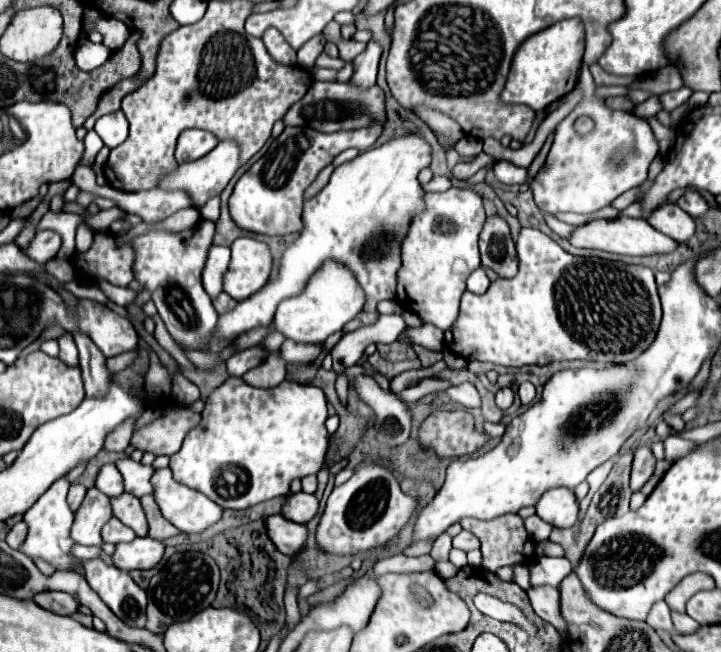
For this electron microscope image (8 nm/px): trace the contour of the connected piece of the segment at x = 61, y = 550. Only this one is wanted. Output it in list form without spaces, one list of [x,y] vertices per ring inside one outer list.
[[[60,478],[60,482],[54,482],[34,504],[32,508],[24,514],[24,520],[28,524],[28,536],[26,542],[22,544],[22,552],[28,556],[42,556],[46,562],[50,562],[56,570],[68,570],[70,562],[74,556],[70,554],[70,548],[74,546],[70,538],[70,526],[74,520],[74,512],[66,504],[66,494],[68,494],[70,482],[68,478]]]

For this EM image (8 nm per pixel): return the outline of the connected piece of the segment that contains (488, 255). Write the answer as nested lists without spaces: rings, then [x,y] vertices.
[[[494,214],[488,216],[480,232],[482,266],[492,268],[500,278],[512,278],[518,272],[516,248],[510,238],[508,222]]]

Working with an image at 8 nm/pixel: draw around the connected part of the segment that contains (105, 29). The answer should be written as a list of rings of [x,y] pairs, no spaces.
[[[100,18],[95,23],[84,22],[83,29],[85,32],[96,30],[102,34],[102,44],[110,48],[110,52],[120,50],[130,36],[130,30],[126,28],[126,24],[114,18]]]

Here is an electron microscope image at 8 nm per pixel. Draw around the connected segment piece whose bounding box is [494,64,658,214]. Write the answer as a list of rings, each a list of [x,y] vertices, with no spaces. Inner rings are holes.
[[[586,64],[580,66],[578,72],[578,88],[584,90],[582,102],[558,124],[552,148],[544,168],[529,180],[526,168],[520,168],[510,162],[496,162],[494,174],[506,185],[521,185],[527,183],[533,192],[534,202],[542,212],[558,214],[558,212],[574,212],[574,214],[590,214],[598,208],[610,206],[620,194],[630,188],[640,186],[646,180],[648,164],[658,154],[658,140],[652,134],[652,128],[646,120],[620,110],[606,108],[602,98],[594,96],[596,84]],[[580,116],[588,116],[594,120],[592,132],[586,136],[576,134],[574,122]],[[560,168],[564,168],[560,174]]]

